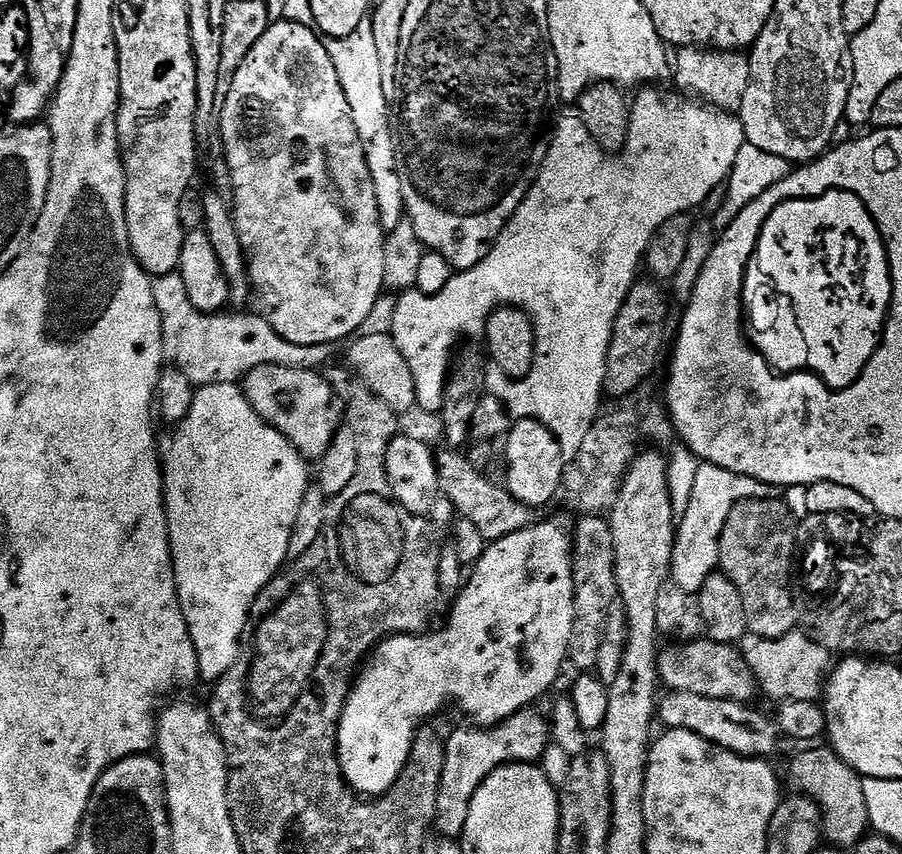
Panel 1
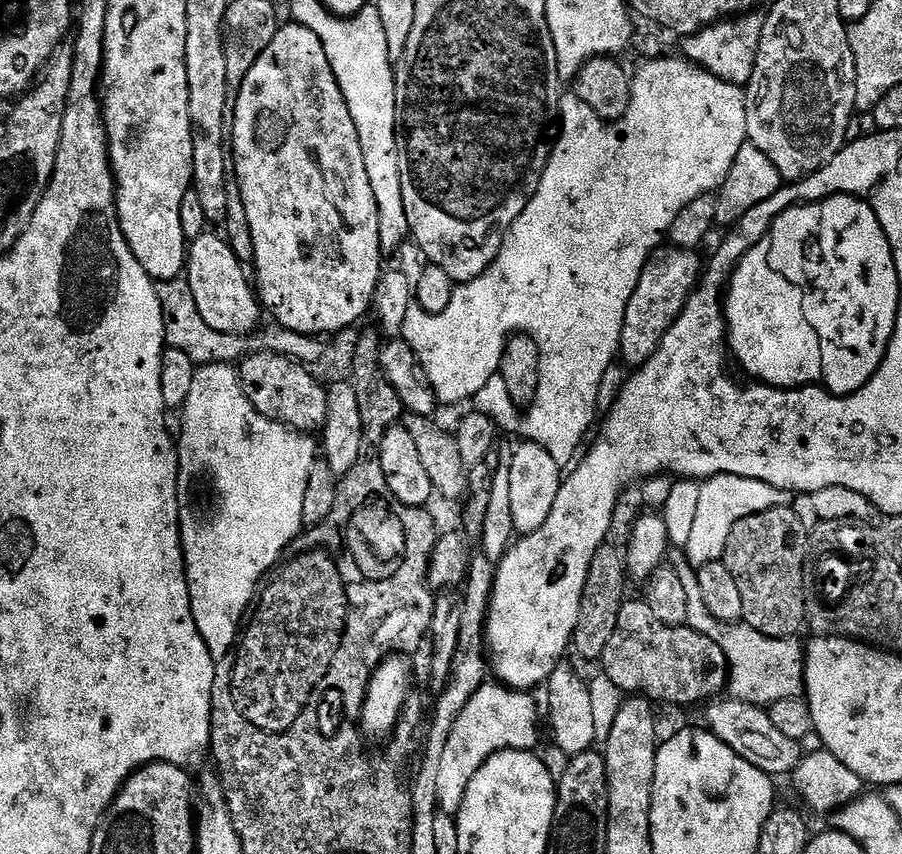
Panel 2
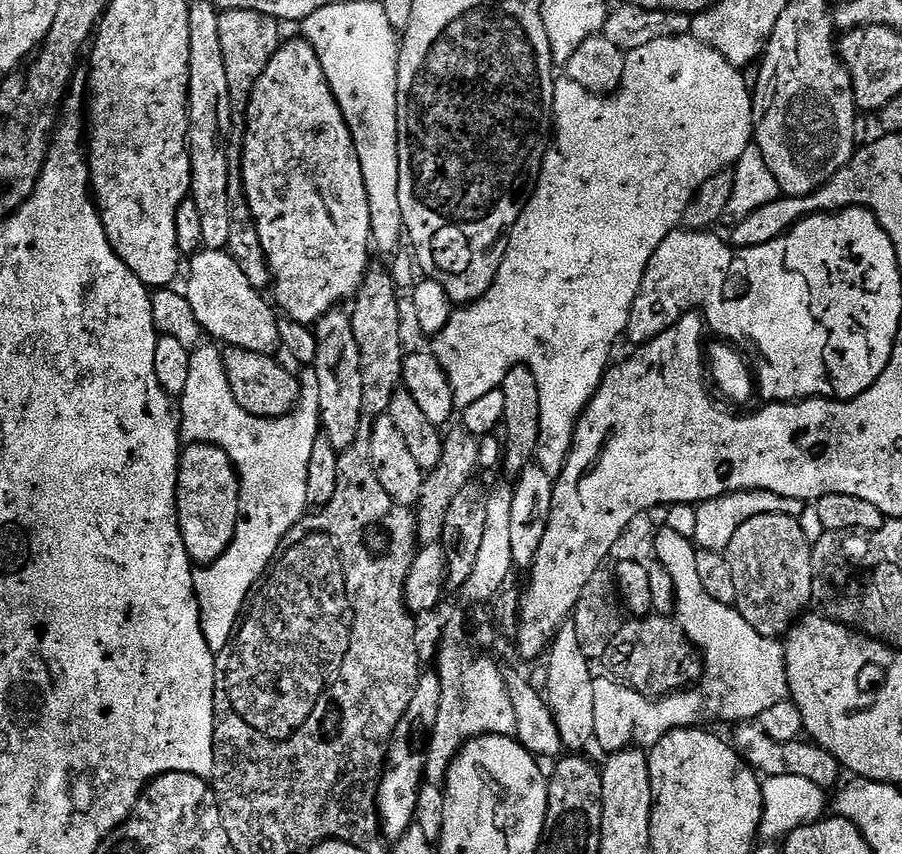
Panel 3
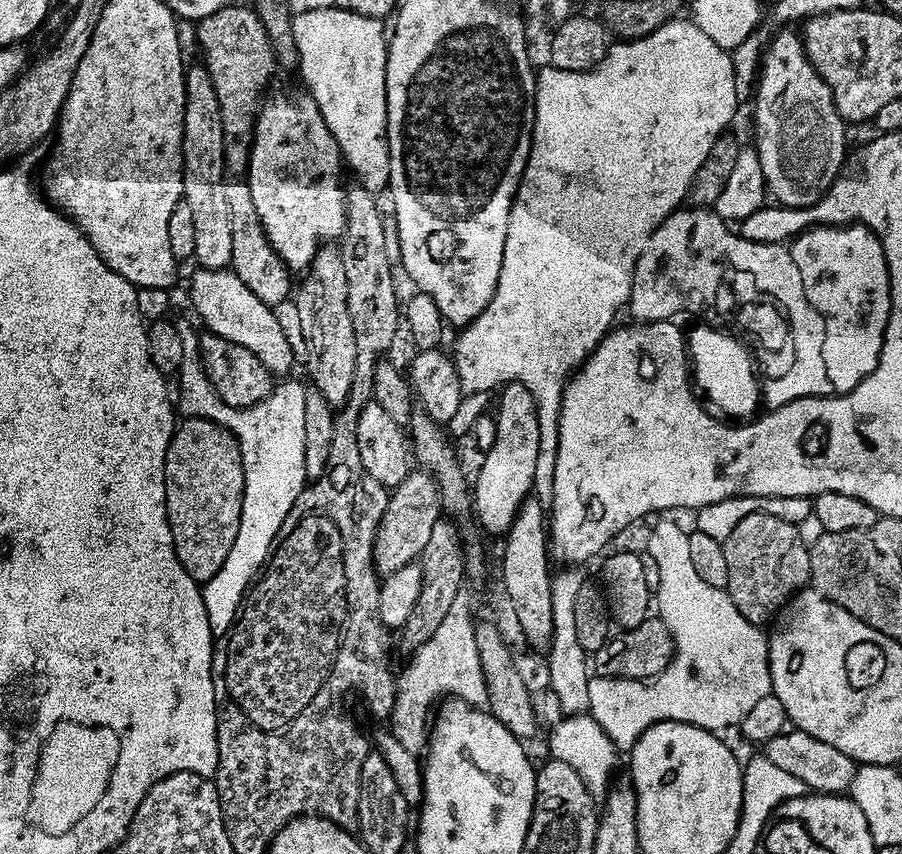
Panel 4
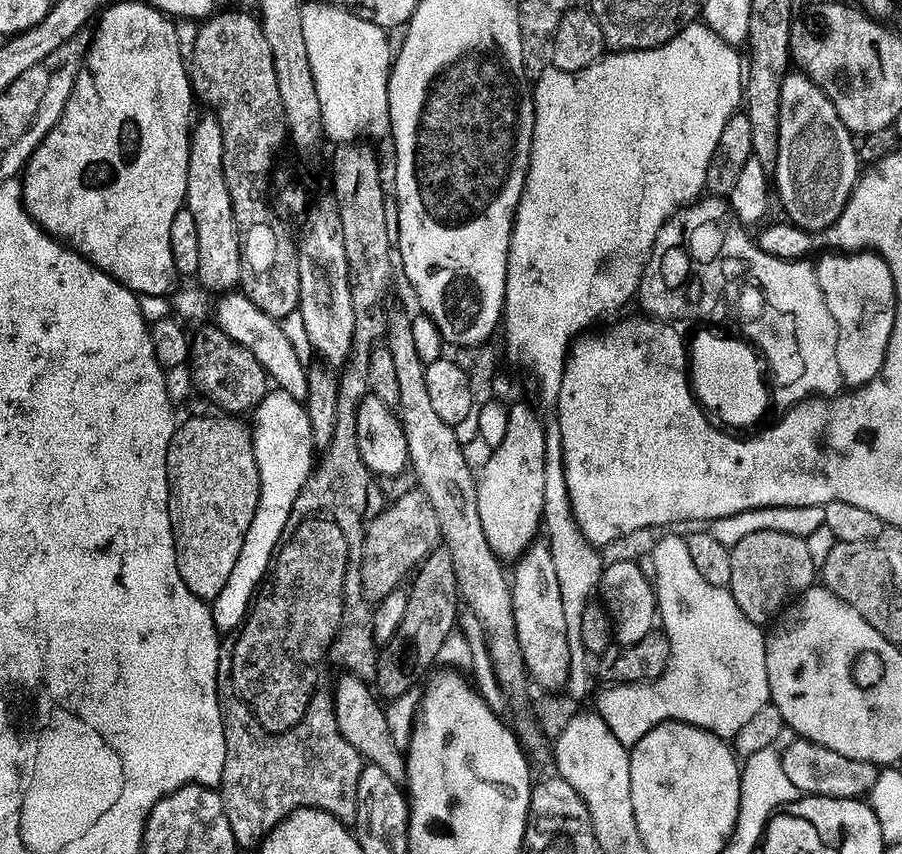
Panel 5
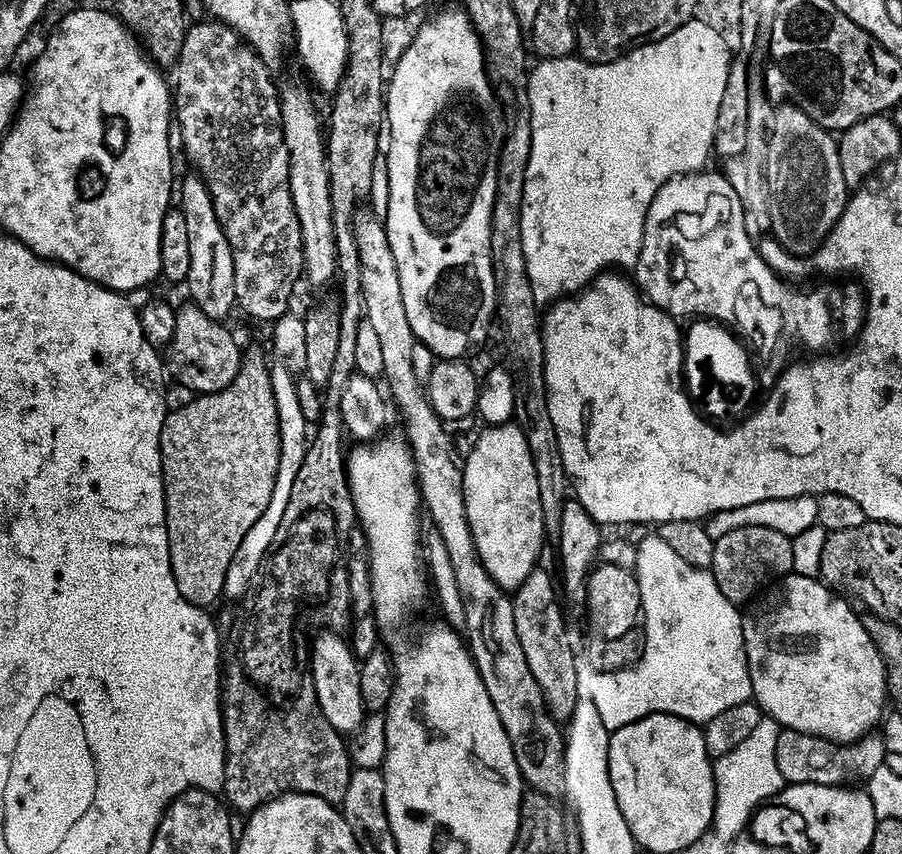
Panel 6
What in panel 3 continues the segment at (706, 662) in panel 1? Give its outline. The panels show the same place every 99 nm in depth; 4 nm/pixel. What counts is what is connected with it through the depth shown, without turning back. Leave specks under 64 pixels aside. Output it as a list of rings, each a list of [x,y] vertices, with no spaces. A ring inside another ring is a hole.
[[[649,614],[623,621],[602,664],[612,678],[653,698],[695,685],[703,676],[703,661],[696,657],[694,646],[676,620],[667,615]]]

